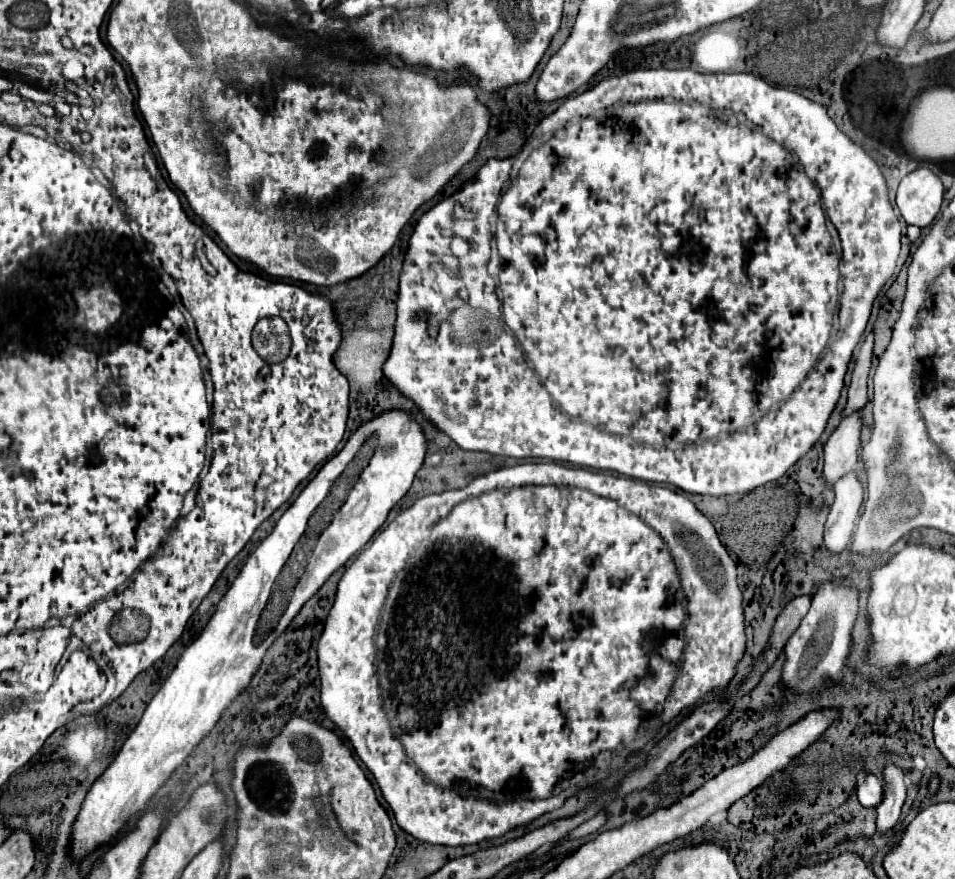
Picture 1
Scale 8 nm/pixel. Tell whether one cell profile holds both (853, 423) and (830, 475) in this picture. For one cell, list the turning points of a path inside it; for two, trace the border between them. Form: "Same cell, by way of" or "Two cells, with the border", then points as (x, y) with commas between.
Same cell, by way of (846, 449)

